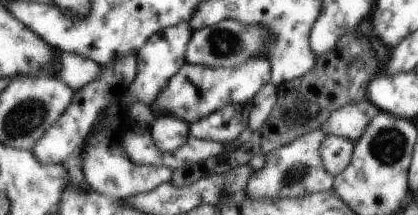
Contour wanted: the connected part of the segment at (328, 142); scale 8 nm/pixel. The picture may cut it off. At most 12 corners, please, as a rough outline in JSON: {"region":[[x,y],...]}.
{"region":[[325,137],[320,157],[331,176],[349,164],[352,140]]}

